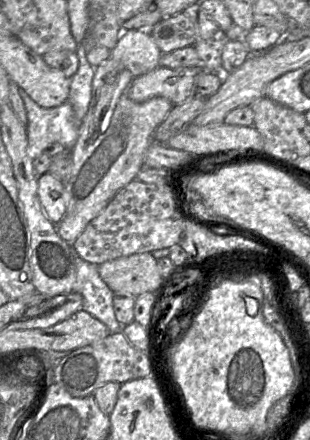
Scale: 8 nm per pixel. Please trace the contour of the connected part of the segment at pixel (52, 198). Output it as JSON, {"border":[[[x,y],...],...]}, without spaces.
{"border":[[[50,173],[40,175],[38,197],[47,218],[57,225],[66,213],[64,183]]]}

